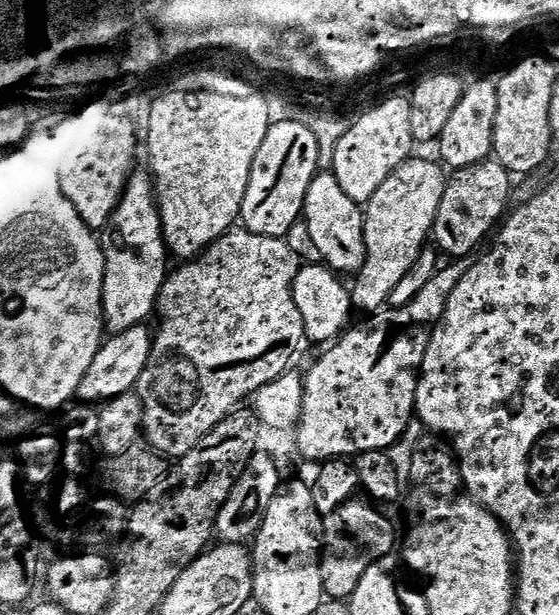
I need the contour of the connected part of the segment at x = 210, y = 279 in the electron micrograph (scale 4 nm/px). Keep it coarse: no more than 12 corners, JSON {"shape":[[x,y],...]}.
{"shape":[[286,239],[165,279],[135,393],[181,458],[306,341]]}

